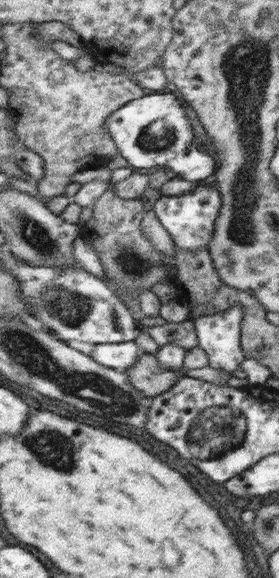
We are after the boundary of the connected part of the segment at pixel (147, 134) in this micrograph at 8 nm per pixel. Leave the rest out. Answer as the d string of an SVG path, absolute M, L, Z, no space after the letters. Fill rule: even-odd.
M178 92L148 93L113 113L111 121L107 121L107 129L117 141L121 153L135 167L153 169L161 165L164 169L177 172L177 177L201 183L215 173L218 163L215 156L205 154L197 142L187 103L187 99Z

